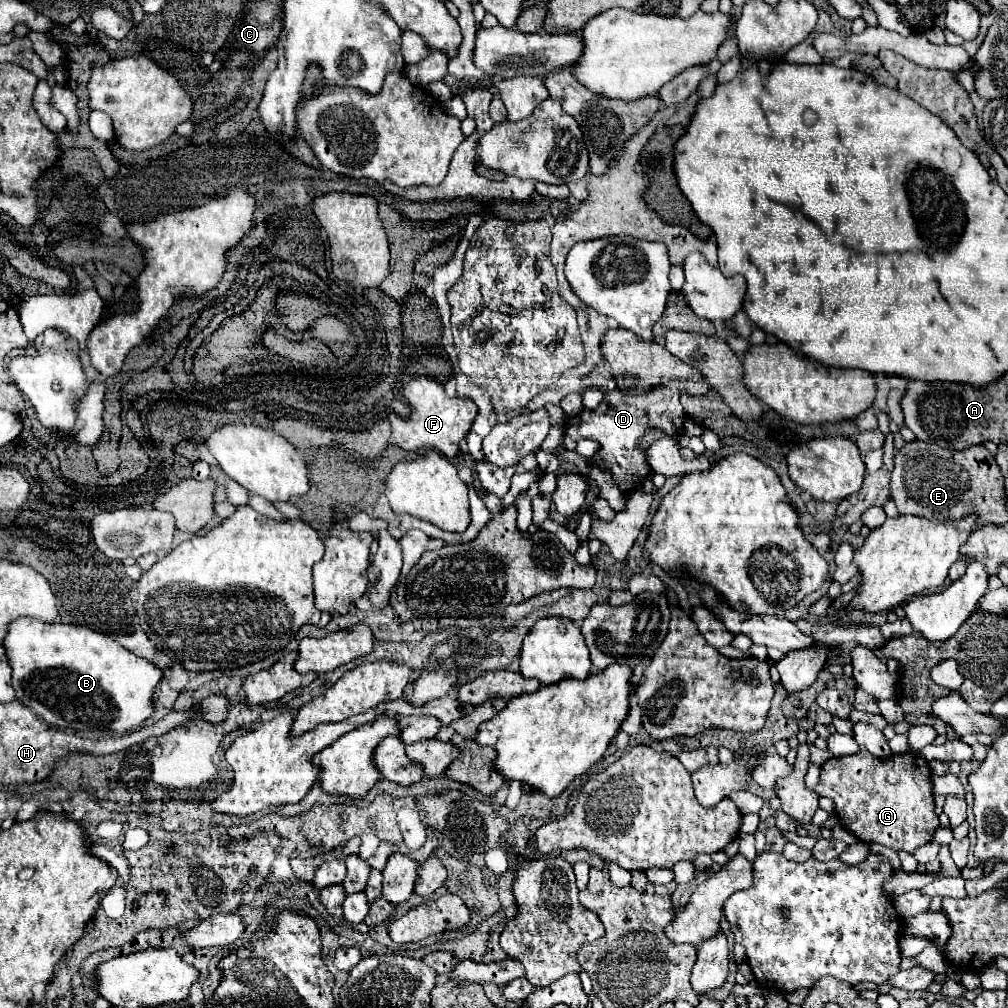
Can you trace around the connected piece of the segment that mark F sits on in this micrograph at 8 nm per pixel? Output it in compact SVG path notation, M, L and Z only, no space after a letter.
M426 376L412 378L404 386L404 396L412 406L412 414L410 414L410 418L400 418L394 412L388 414L388 420L392 424L392 444L396 444L408 452L432 448L432 450L442 452L446 458L458 456L460 442L470 432L470 426L478 414L478 406L468 398L446 396L444 388Z

